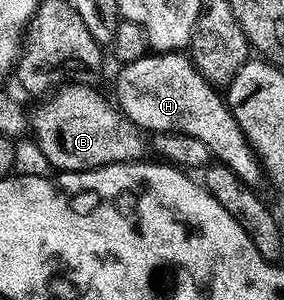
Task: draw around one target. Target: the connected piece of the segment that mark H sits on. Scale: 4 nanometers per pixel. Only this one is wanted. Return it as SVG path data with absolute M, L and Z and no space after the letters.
M180 51L144 54L138 60L131 61L130 64L120 65L119 71L121 73L117 76L115 103L134 126L149 134L178 132L187 134L191 138L199 138L199 142L207 142L210 157L225 164L245 184L257 186L257 183L263 180L263 169L252 146L239 130L239 122L235 122L226 97L201 77L188 55Z

